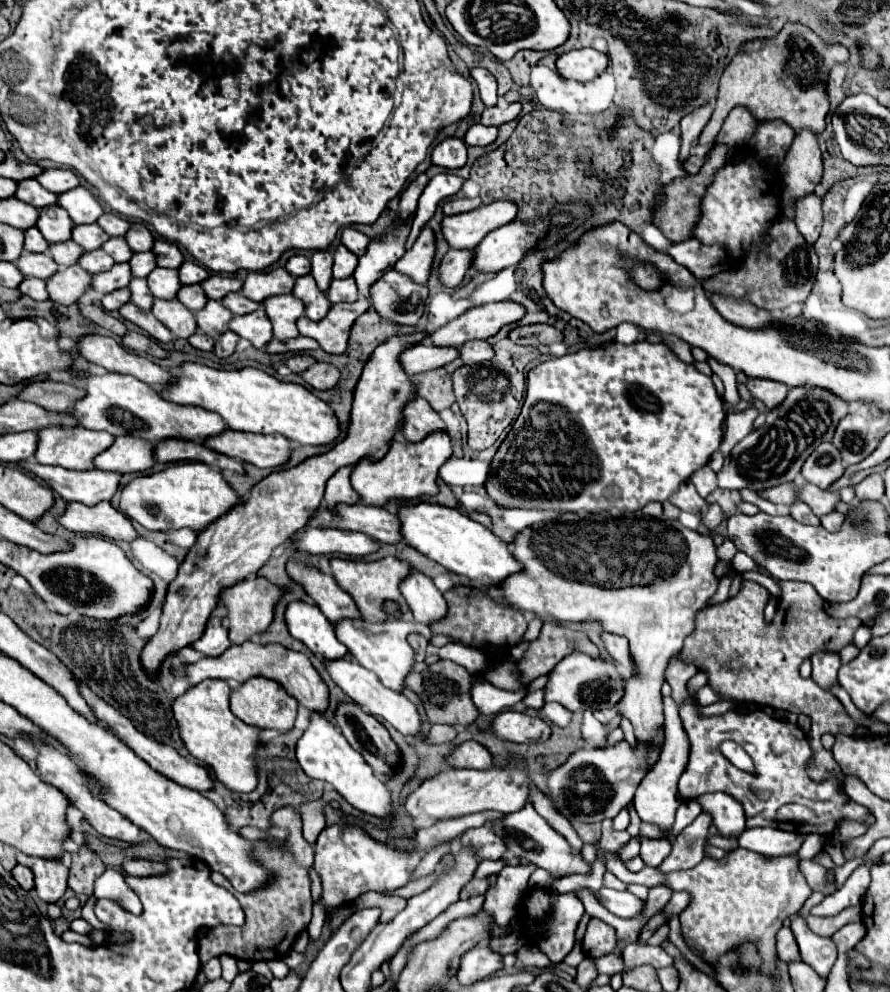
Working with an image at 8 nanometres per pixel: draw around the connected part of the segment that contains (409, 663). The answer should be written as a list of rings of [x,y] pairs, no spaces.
[[[410,618],[386,620],[380,624],[372,624],[366,620],[342,620],[340,624],[336,624],[336,636],[350,650],[350,654],[354,656],[354,660],[358,660],[360,666],[374,672],[382,680],[382,684],[386,684],[386,688],[402,692],[406,688],[406,676],[412,672],[414,666],[414,650],[406,640],[406,636],[414,628],[418,626]]]

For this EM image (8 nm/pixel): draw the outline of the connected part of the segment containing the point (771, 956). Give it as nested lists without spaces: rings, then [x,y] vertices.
[[[736,848],[728,854],[724,864],[712,858],[704,858],[692,870],[670,874],[662,874],[658,868],[644,868],[638,874],[632,874],[630,870],[626,870],[618,854],[606,852],[604,858],[606,868],[614,872],[622,882],[636,882],[646,888],[666,884],[676,892],[690,892],[692,902],[680,914],[682,934],[690,950],[696,956],[700,956],[702,950],[702,956],[708,962],[714,962],[718,956],[730,952],[740,942],[752,940],[758,946],[766,972],[774,972],[774,964],[778,962],[778,956],[774,952],[774,932],[778,932],[786,916],[798,912],[812,894],[806,878],[798,868],[798,854],[768,858],[744,848]]]

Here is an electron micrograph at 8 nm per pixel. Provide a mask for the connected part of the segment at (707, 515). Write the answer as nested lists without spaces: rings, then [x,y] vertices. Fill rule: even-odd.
[[[710,504],[710,508],[706,512],[702,512],[702,524],[706,524],[708,528],[716,530],[728,516],[722,512],[722,508],[718,504]]]

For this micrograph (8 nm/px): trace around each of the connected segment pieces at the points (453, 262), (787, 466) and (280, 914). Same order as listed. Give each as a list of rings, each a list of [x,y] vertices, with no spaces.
[[[450,248],[440,264],[440,282],[448,288],[456,288],[464,274],[470,270],[474,260],[474,250],[454,250]]]
[[[792,388],[790,396],[778,408],[774,408],[774,412],[768,412],[766,424],[750,432],[732,448],[732,460],[726,458],[722,472],[718,472],[718,488],[748,488],[752,492],[762,492],[784,482],[794,482],[806,458],[820,442],[832,440],[838,422],[846,414],[848,404],[838,400],[838,396],[830,396],[826,390]]]
[[[280,808],[272,814],[272,826],[282,826],[290,830],[290,836],[286,842],[282,842],[282,848],[270,846],[266,842],[260,842],[256,846],[256,854],[260,854],[260,860],[264,866],[274,870],[276,878],[272,886],[266,886],[254,894],[238,894],[230,882],[222,874],[212,874],[212,882],[232,892],[238,902],[242,904],[242,910],[246,914],[246,922],[242,926],[216,926],[208,930],[208,936],[198,940],[198,958],[202,964],[206,964],[214,956],[234,956],[238,960],[258,962],[258,960],[282,960],[292,950],[298,934],[308,928],[312,920],[312,896],[310,896],[310,878],[308,868],[314,860],[314,848],[304,840],[302,836],[302,820],[300,814],[294,808]]]

